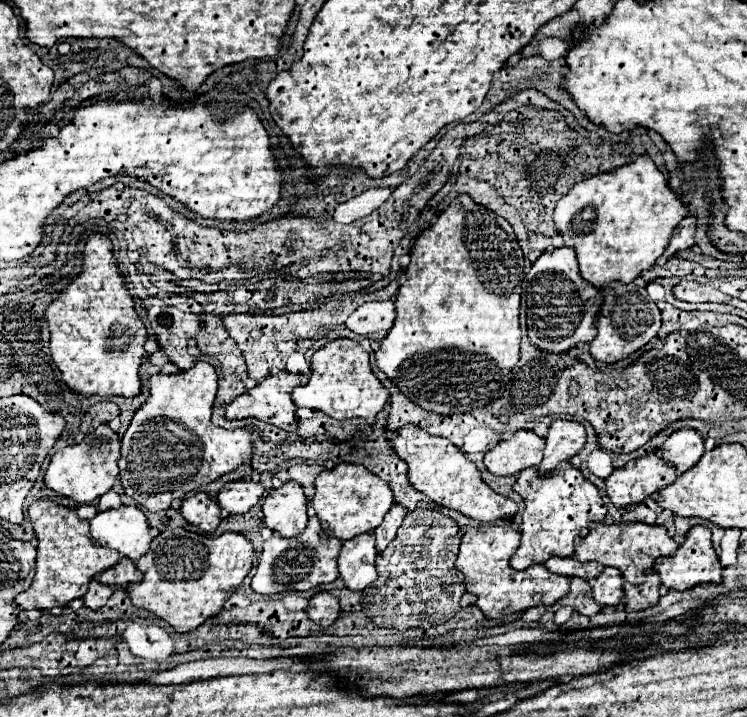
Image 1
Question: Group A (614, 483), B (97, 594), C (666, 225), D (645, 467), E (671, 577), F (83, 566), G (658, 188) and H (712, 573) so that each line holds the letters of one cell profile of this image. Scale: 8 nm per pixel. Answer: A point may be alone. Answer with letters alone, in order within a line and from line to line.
A D
B
C G
E H
F

